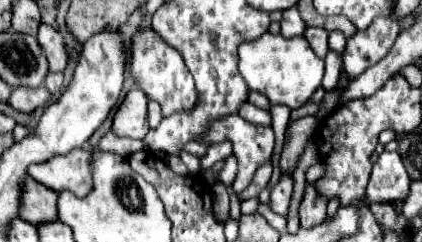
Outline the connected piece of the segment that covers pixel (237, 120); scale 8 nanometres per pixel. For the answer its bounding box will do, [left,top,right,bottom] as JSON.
[210,115,274,195]

